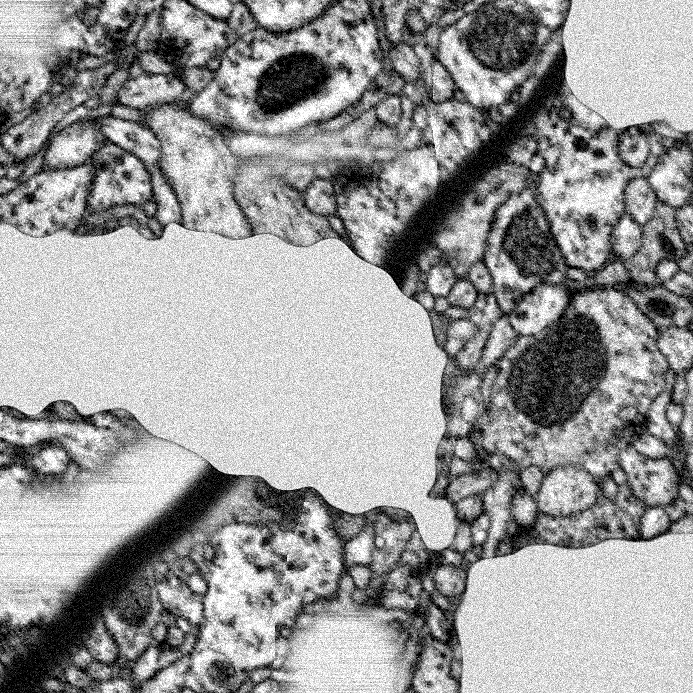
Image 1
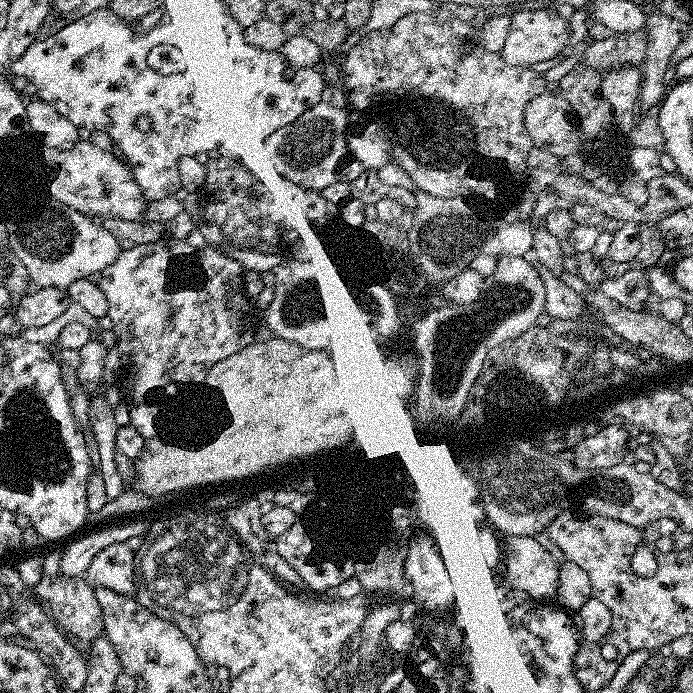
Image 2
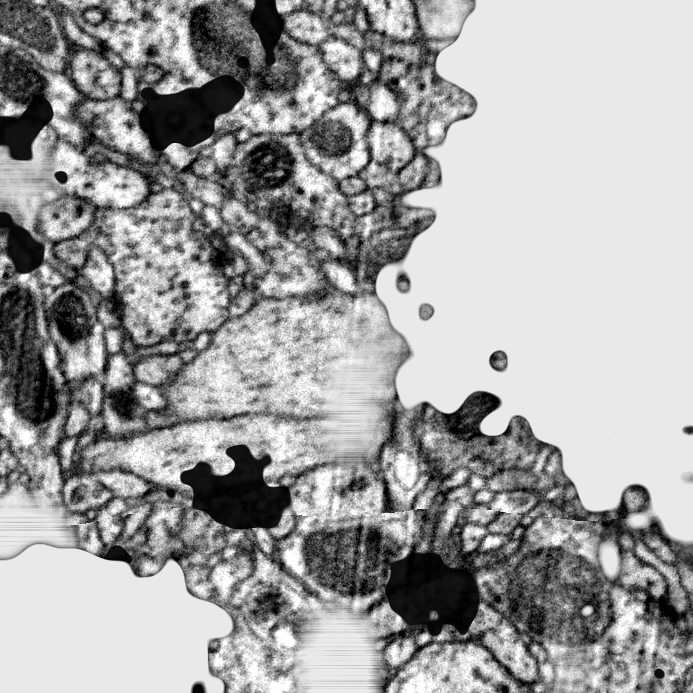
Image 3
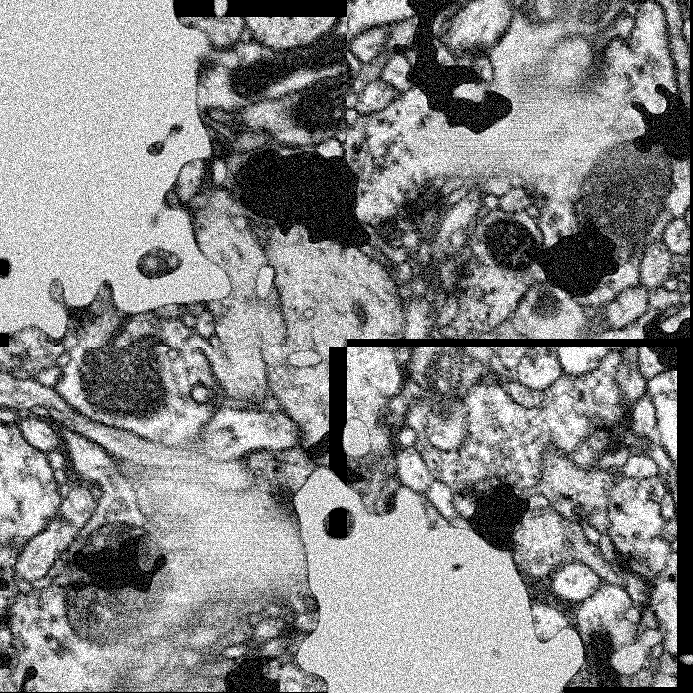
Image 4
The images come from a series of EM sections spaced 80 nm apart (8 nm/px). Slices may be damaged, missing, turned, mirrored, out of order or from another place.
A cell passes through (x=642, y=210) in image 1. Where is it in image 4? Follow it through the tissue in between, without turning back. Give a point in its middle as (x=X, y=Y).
(x=654, y=266)

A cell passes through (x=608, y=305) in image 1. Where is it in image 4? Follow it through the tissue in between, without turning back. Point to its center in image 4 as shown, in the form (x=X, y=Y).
(x=585, y=415)

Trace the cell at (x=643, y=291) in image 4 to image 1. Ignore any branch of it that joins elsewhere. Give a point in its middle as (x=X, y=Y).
(x=625, y=240)

